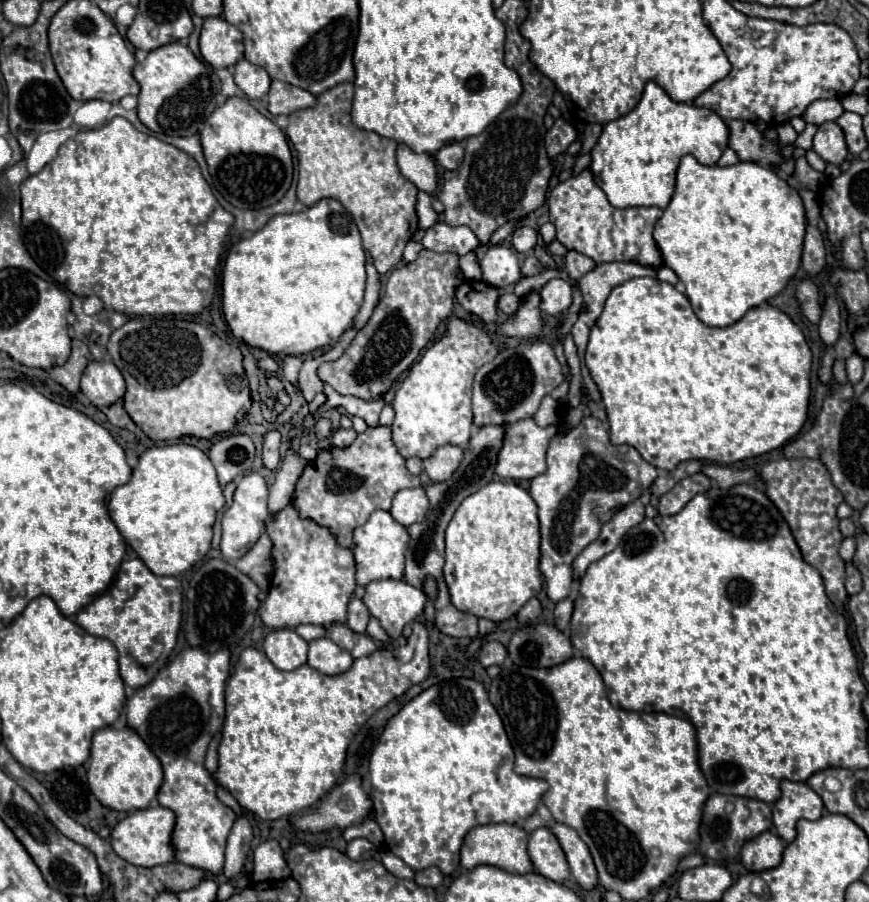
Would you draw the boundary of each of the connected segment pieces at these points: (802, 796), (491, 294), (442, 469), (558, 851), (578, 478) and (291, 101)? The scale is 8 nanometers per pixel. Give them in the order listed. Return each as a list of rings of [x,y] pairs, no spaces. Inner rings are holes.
[[[784,780],[780,788],[782,788],[782,796],[780,796],[780,800],[774,802],[774,808],[772,808],[774,826],[776,826],[776,832],[778,832],[778,836],[782,840],[792,842],[796,838],[796,822],[802,820],[802,818],[806,818],[806,820],[818,820],[824,814],[824,804],[822,804],[822,798],[806,782]]]
[[[466,280],[464,284],[458,286],[456,298],[468,312],[478,314],[482,320],[496,320],[496,300],[498,300],[496,288],[484,282]]]
[[[442,446],[438,448],[428,460],[424,460],[424,468],[426,468],[426,474],[430,476],[432,482],[442,482],[442,480],[448,480],[458,464],[462,462],[462,448],[458,446]]]
[[[538,828],[530,834],[528,854],[538,874],[562,884],[570,876],[564,850],[550,828]]]
[[[586,416],[578,428],[570,430],[568,434],[558,432],[546,454],[548,470],[532,480],[530,496],[538,504],[538,518],[540,518],[540,532],[542,532],[542,558],[540,570],[546,578],[546,594],[552,602],[560,602],[570,596],[574,572],[572,560],[598,538],[600,528],[626,504],[640,498],[644,490],[648,490],[656,478],[656,468],[642,460],[642,456],[626,446],[620,448],[618,458],[602,460],[602,456],[590,454],[582,438],[592,436],[600,438],[606,432],[604,424],[594,418]]]
[[[280,80],[272,82],[268,98],[270,98],[268,110],[274,116],[278,116],[278,114],[288,116],[288,114],[292,114],[296,110],[304,110],[304,108],[310,108],[310,106],[316,104],[316,98],[308,90],[296,88],[296,86],[280,82]]]

